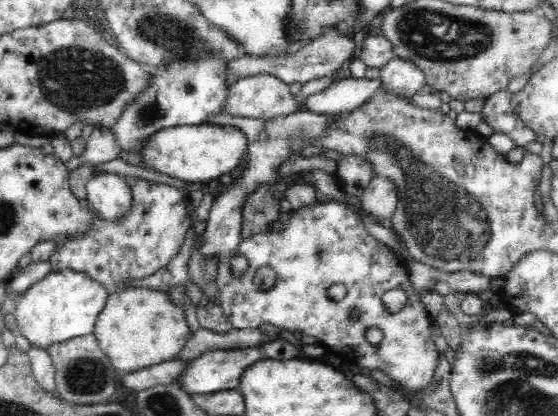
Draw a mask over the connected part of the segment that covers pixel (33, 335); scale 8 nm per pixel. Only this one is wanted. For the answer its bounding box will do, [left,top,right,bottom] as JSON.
[16,270,108,350]

